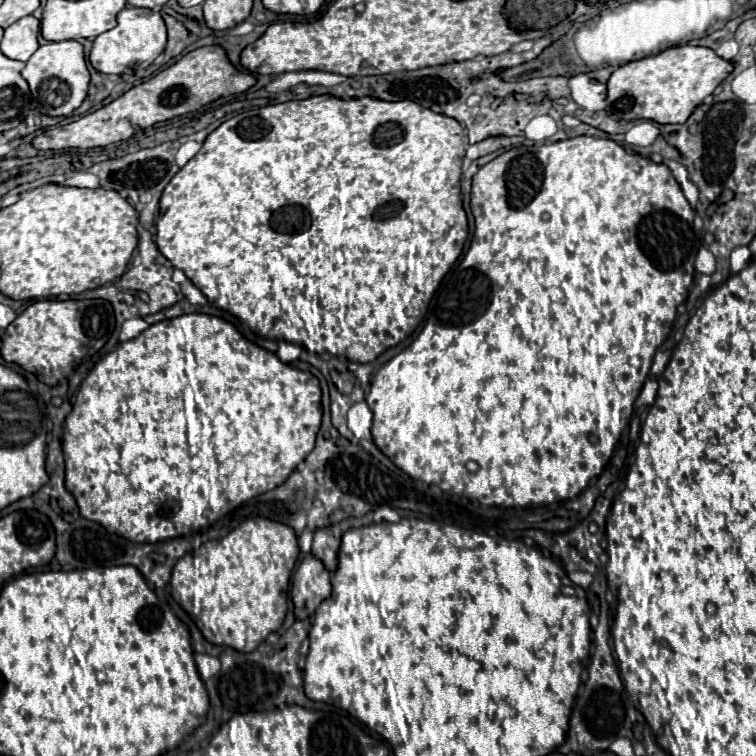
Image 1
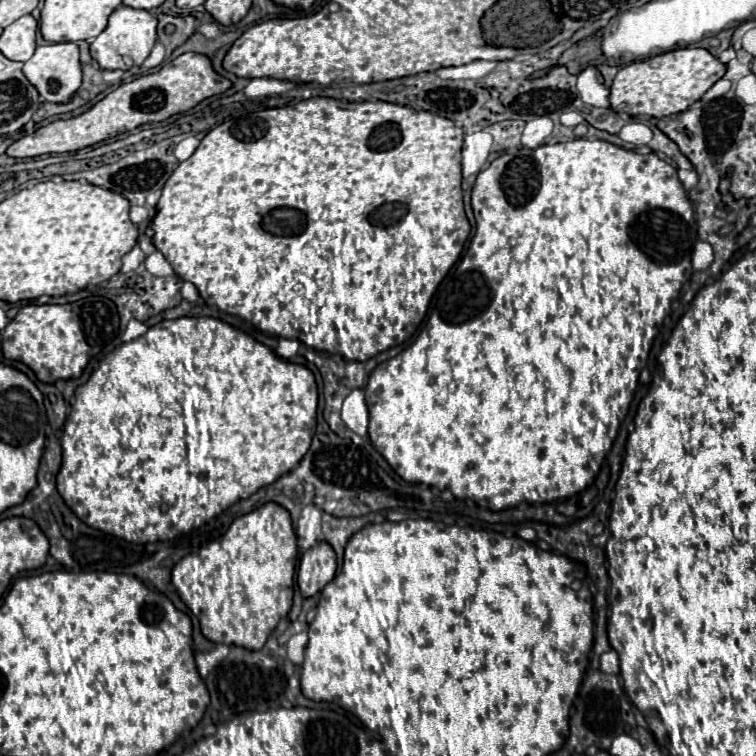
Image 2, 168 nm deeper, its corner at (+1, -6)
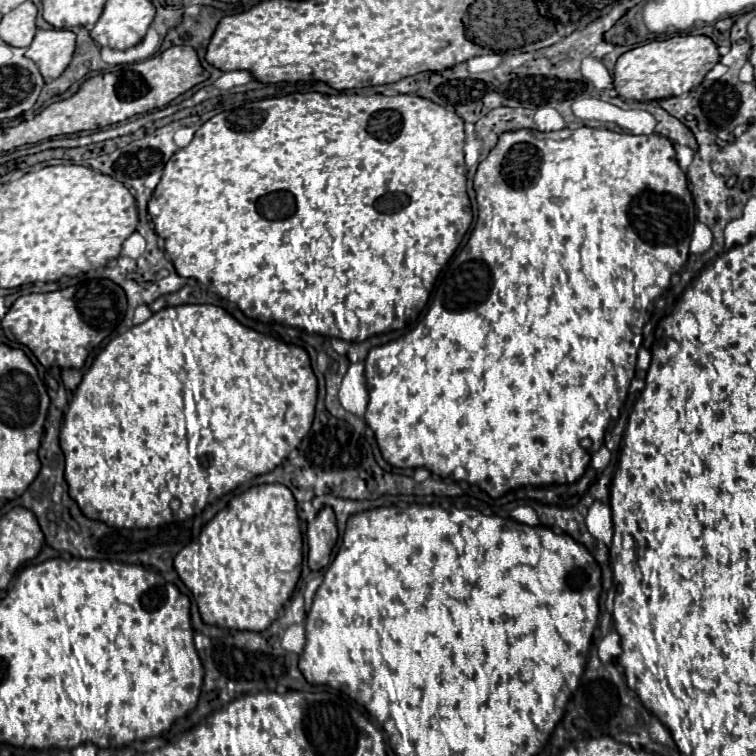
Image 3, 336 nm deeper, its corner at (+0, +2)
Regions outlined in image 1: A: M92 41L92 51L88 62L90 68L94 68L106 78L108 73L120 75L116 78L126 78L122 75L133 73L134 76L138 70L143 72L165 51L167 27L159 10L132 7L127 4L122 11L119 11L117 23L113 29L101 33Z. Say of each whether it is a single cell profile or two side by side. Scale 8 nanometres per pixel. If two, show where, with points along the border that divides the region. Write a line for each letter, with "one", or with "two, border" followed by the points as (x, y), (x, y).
A: one

